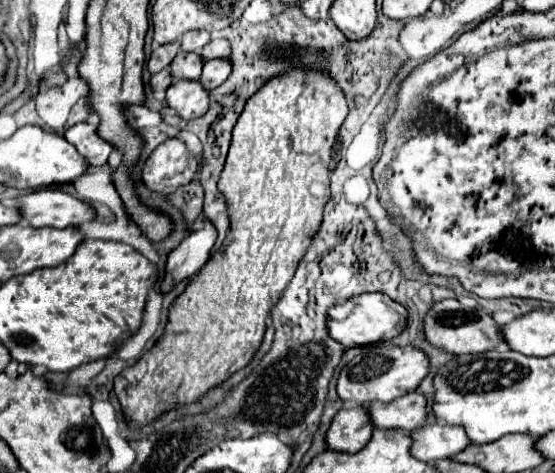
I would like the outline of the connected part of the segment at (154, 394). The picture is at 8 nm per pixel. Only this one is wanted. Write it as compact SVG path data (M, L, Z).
M289 69L271 77L243 107L233 141L219 179L219 191L227 199L231 227L223 247L189 281L187 289L169 307L165 333L133 367L115 379L115 393L133 427L151 423L159 413L197 401L207 389L223 383L231 373L243 369L259 349L271 307L289 285L311 235L319 229L323 207L329 201L331 147L347 117L345 93L337 81L317 69Z

